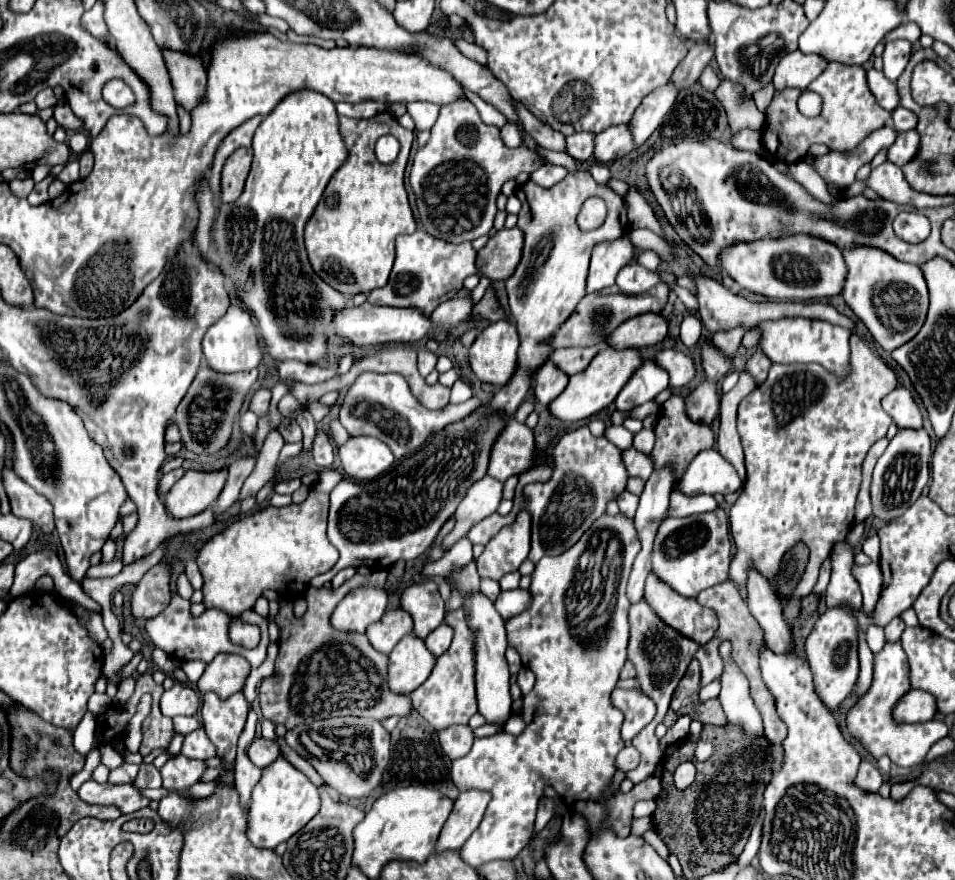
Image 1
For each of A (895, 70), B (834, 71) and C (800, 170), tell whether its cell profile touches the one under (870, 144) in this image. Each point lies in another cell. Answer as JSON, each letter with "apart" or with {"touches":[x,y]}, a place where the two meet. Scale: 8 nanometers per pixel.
{"A":"apart","B":{"touches":[861,142]},"C":{"touches":[818,174]}}

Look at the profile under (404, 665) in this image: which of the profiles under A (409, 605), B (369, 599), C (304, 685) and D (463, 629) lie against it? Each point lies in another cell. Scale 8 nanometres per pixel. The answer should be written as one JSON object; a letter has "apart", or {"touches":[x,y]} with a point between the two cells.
{"A":{"touches":[417,636]},"B":"apart","C":{"touches":[388,683]},"D":{"touches":[427,678]}}

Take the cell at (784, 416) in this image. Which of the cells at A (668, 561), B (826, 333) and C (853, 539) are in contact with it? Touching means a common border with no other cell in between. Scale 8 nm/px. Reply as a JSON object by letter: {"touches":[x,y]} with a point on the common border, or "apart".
{"A":{"touches":[728,521]},"B":{"touches":[821,364]},"C":{"touches":[848,531]}}

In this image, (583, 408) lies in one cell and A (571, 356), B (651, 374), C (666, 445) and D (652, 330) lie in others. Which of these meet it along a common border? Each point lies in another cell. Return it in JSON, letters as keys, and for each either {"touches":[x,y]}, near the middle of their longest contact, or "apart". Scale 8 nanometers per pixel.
{"A":{"touches":[587,364]},"B":{"touches":[628,380]},"C":"apart","D":{"touches":[622,349]}}

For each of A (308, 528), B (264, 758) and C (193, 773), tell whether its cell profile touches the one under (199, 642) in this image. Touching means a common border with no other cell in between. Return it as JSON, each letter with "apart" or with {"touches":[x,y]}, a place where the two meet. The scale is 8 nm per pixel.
{"A":{"touches":[241,621]},"B":"apart","C":"apart"}

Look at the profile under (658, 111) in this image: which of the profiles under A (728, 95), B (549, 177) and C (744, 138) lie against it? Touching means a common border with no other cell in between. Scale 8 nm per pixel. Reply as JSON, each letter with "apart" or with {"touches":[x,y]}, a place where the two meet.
{"A":"apart","B":"apart","C":"apart"}

